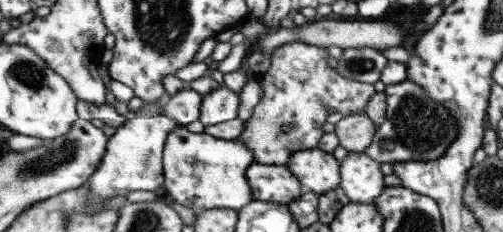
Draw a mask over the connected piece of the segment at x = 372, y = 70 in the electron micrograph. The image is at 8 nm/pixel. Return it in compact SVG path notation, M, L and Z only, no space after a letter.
M345 48L343 55L337 59L335 71L346 78L374 84L378 82L386 64L388 64L388 58L378 49Z

